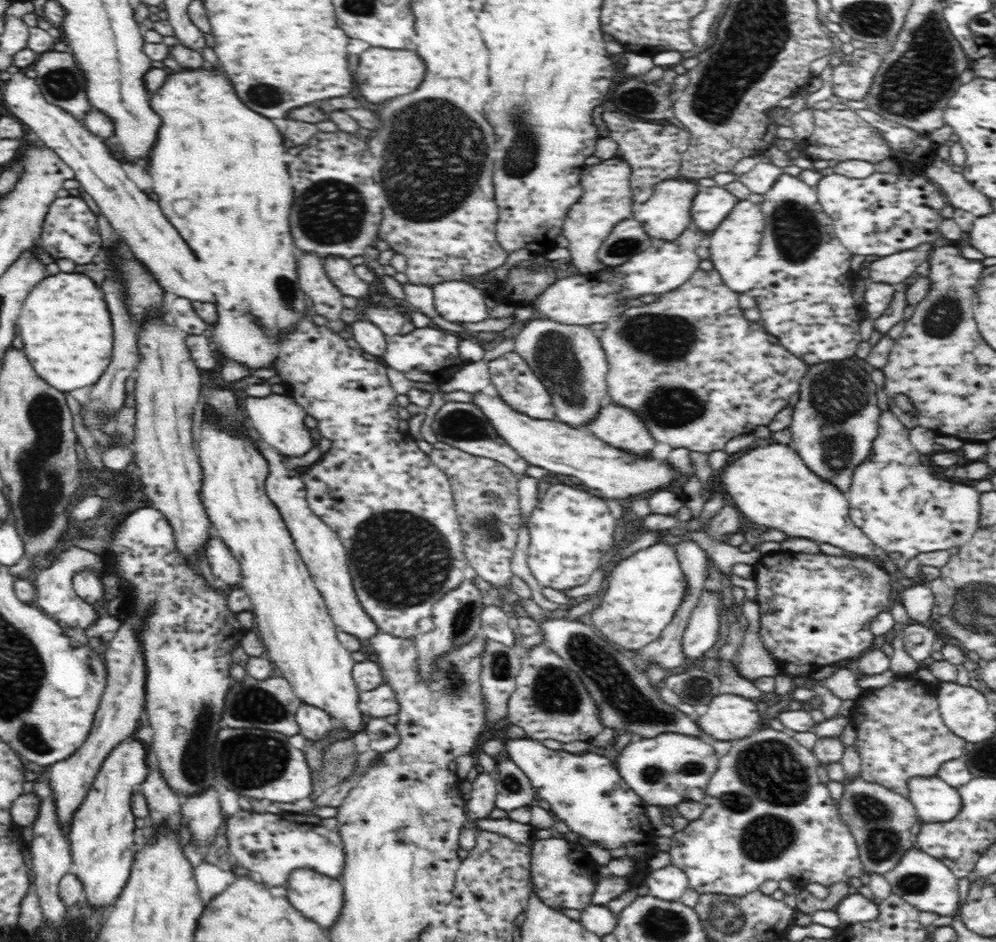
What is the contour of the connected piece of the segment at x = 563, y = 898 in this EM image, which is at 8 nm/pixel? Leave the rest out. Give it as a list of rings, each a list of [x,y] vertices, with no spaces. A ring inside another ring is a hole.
[[[533,838],[531,846],[531,870],[529,883],[538,900],[548,908],[561,910],[578,910],[582,912],[592,904],[596,886],[599,883],[599,868],[586,851],[576,844],[568,843],[562,838]]]

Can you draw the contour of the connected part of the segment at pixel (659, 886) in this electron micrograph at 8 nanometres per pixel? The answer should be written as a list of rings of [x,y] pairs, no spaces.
[[[674,864],[651,872],[644,882],[648,883],[652,895],[666,900],[679,900],[689,889],[688,876]]]

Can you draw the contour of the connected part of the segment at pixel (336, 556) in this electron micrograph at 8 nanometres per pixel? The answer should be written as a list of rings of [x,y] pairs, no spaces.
[[[254,427],[251,430],[244,430],[244,435],[254,441],[258,451],[262,453],[268,462],[268,496],[272,504],[279,509],[291,532],[295,547],[300,553],[301,559],[307,566],[316,588],[320,591],[325,601],[325,606],[333,623],[338,630],[344,630],[348,634],[360,640],[372,639],[380,631],[375,621],[368,616],[358,601],[355,588],[353,587],[353,578],[347,561],[347,552],[341,543],[340,537],[336,531],[332,530],[322,519],[313,514],[312,507],[305,498],[304,482],[301,482],[301,472],[308,470],[310,465],[316,465],[321,460],[322,452],[327,452],[327,445],[324,441],[314,446],[306,457],[286,457],[283,454],[275,452],[272,448],[260,443],[260,438],[256,435],[257,430]]]

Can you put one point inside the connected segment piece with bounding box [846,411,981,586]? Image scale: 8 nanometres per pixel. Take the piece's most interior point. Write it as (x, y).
(896, 500)

